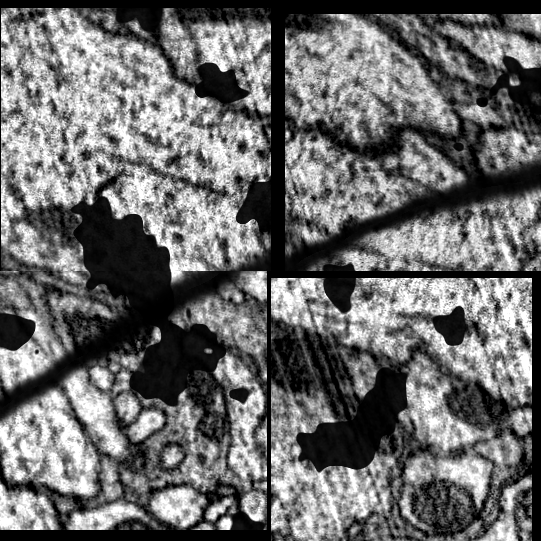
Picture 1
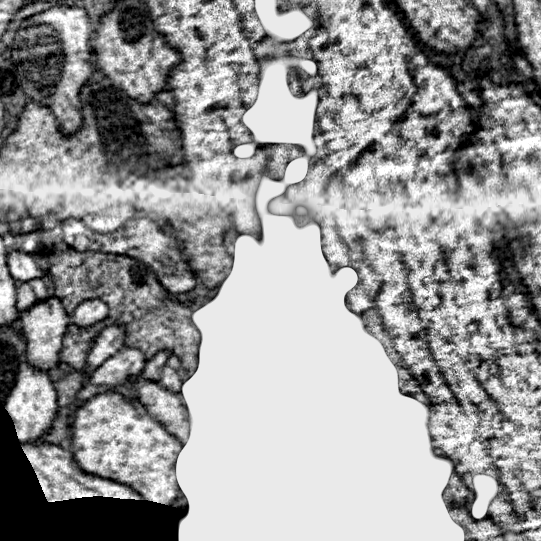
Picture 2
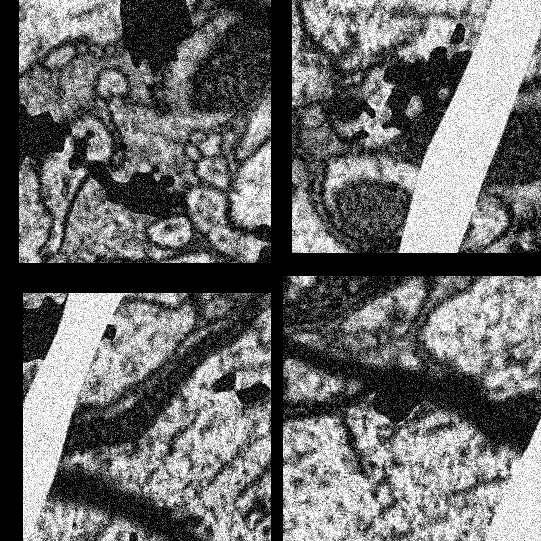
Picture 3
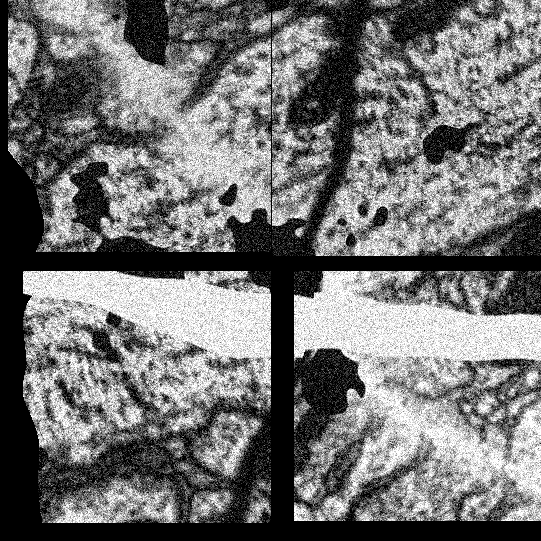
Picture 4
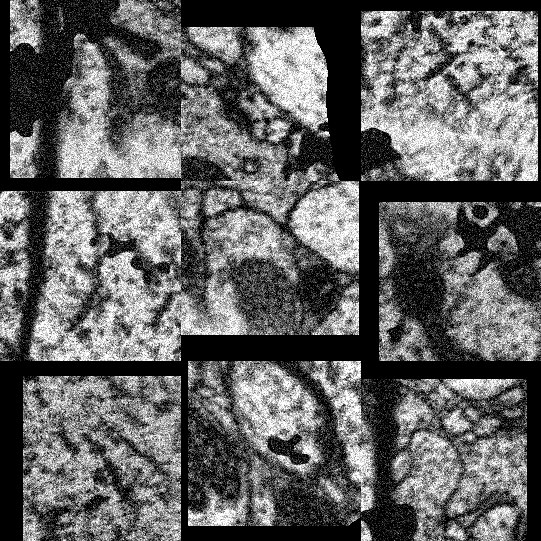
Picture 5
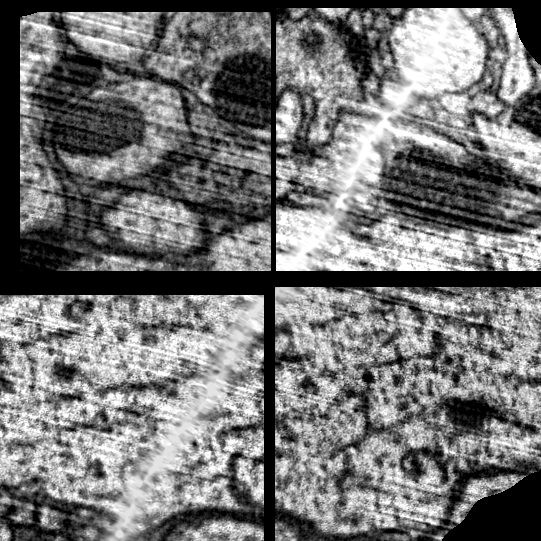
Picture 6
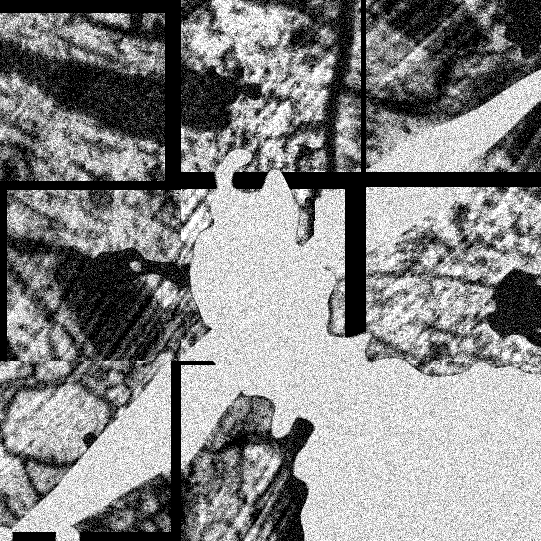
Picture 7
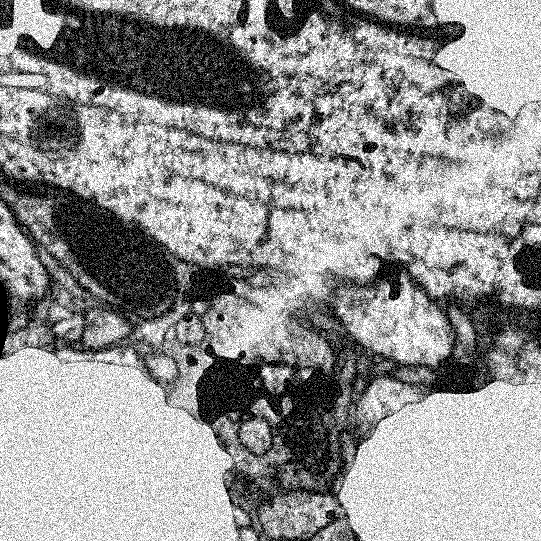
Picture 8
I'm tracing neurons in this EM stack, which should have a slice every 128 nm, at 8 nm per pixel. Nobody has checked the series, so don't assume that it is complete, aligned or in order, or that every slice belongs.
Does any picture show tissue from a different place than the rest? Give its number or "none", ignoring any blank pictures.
none

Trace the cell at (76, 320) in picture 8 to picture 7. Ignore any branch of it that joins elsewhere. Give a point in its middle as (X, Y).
(15, 367)

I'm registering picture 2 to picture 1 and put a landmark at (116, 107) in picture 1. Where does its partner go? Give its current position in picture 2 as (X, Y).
(504, 372)

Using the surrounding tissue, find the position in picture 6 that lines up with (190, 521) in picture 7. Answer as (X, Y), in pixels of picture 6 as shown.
(346, 53)

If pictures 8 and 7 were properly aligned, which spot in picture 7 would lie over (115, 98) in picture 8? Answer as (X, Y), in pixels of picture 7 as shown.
(72, 133)

